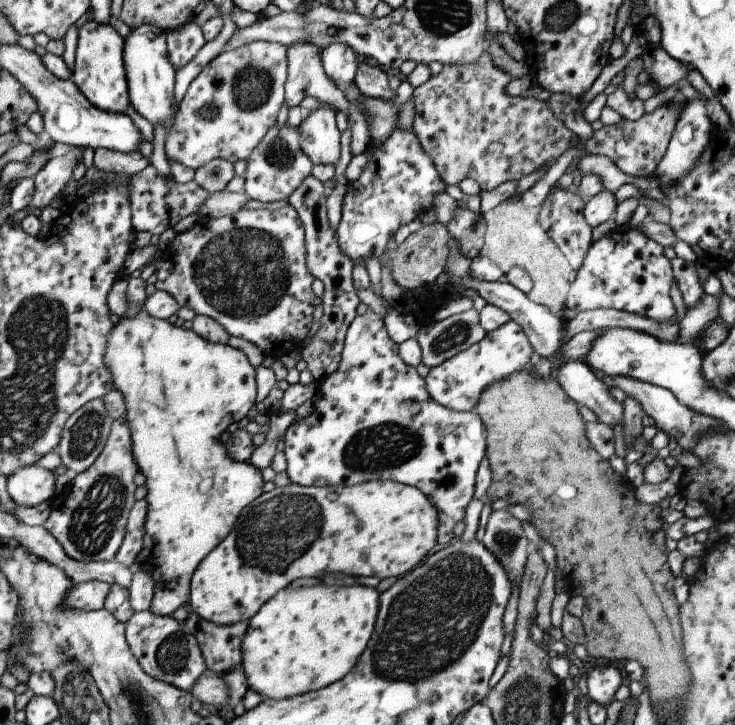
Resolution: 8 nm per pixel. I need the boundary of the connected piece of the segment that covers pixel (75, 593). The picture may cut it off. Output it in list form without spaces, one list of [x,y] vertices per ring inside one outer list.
[[[85,581],[70,588],[60,607],[96,611],[104,606],[110,585],[103,581]]]

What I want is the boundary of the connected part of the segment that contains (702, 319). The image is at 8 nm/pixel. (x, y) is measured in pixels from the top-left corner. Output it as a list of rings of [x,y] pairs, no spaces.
[[[705,294],[694,307],[685,311],[685,316],[678,322],[674,342],[680,345],[692,344],[700,331],[713,320],[718,320],[718,298]]]

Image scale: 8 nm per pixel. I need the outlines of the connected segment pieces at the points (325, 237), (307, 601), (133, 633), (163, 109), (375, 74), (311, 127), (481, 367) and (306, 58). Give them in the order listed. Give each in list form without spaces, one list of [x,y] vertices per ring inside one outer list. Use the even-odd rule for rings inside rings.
[[[309,175],[285,200],[285,203],[291,205],[297,212],[304,230],[303,247],[305,247],[307,270],[313,278],[321,280],[324,288],[320,297],[322,306],[320,326],[312,336],[312,343],[301,350],[301,358],[306,364],[306,369],[317,384],[337,370],[347,327],[355,318],[355,308],[360,302],[352,285],[353,262],[340,251],[336,229],[331,228],[325,216],[326,197],[327,192],[324,190],[323,183]]]
[[[369,588],[277,591],[247,621],[240,653],[248,689],[263,699],[286,699],[342,679],[353,668],[375,624],[377,592]]]
[[[148,610],[133,612],[123,625],[124,637],[131,654],[137,659],[141,670],[150,677],[188,691],[206,669],[195,638],[189,634],[184,624],[173,619],[171,615],[157,616]]]
[[[139,25],[123,37],[122,61],[128,92],[128,102],[137,114],[152,125],[163,121],[166,132],[176,113],[173,100],[174,72],[166,55],[166,32],[153,25]]]
[[[361,61],[357,63],[352,82],[360,90],[361,95],[388,101],[394,97],[395,92],[388,89],[387,77],[384,70]]]
[[[327,108],[305,111],[297,126],[300,147],[313,165],[333,165],[339,158],[339,130],[335,112]]]
[[[509,320],[503,326],[487,331],[479,342],[430,368],[424,377],[424,386],[427,394],[443,408],[469,412],[489,385],[525,369],[534,359],[534,350],[523,329]]]
[[[293,41],[286,46],[286,81],[284,82],[284,100],[288,109],[301,102],[304,96],[313,96],[319,102],[331,104],[337,111],[348,114],[348,100],[342,89],[338,89],[335,83],[324,73],[320,61],[320,48],[311,41]]]

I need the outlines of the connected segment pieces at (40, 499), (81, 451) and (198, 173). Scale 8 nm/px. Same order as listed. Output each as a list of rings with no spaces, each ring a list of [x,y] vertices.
[[[39,465],[17,469],[6,477],[6,491],[15,506],[34,507],[54,499],[55,473]]]
[[[102,398],[93,399],[77,408],[65,420],[60,432],[60,441],[56,446],[61,464],[76,474],[87,470],[105,444],[112,419],[102,405]]]
[[[213,159],[195,169],[192,180],[210,194],[222,191],[234,175],[232,163],[225,159]]]

